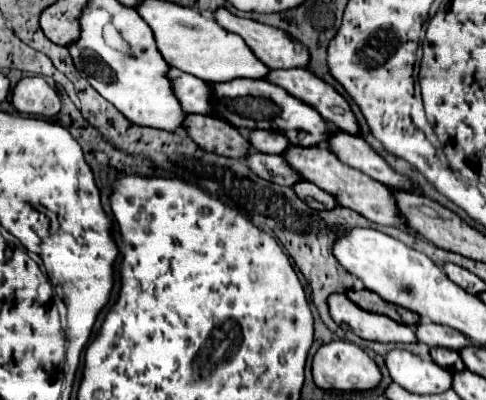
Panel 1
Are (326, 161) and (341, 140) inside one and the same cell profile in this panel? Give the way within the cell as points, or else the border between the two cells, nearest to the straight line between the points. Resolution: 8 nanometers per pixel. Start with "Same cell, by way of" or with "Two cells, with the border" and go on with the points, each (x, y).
Two cells, with the border (326, 146), (332, 154), (336, 155), (340, 162), (360, 170), (360, 172), (371, 176), (374, 180), (380, 181), (389, 187)

